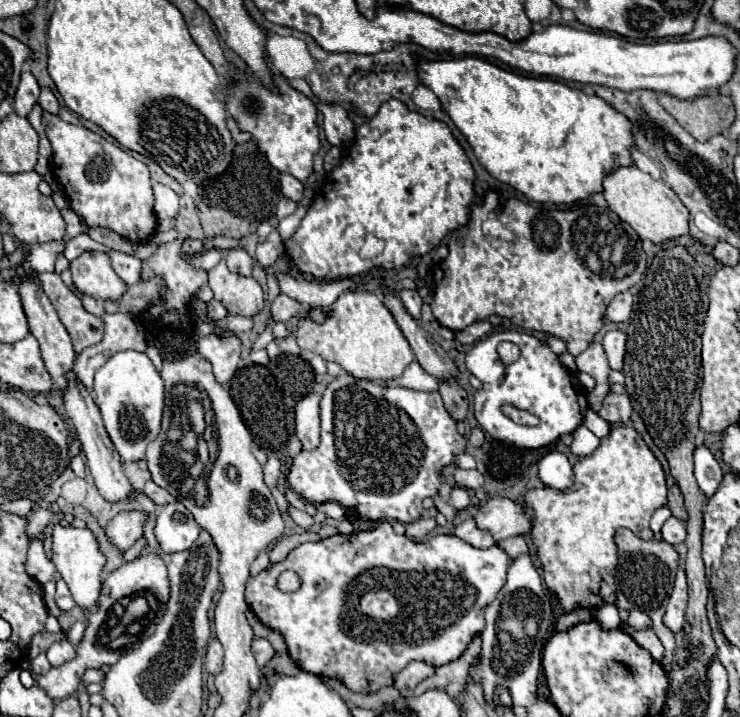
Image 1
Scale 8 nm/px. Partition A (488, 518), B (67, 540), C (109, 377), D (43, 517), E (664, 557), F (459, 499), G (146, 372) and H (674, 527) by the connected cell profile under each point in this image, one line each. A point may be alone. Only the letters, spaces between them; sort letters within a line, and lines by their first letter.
A
B
C G
D
E
F
H

